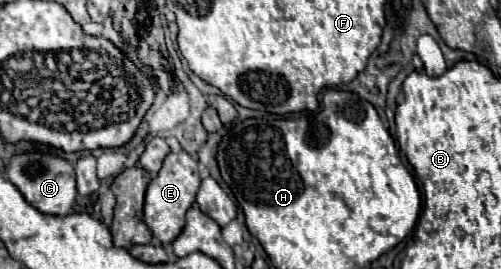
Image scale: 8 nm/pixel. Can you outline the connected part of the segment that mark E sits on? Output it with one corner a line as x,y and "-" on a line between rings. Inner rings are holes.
186,151
170,153
164,159
160,173
150,181
146,189
146,203
144,203
144,223
160,243
172,243
182,233
186,225
186,211
194,203
198,187
200,187
198,161

